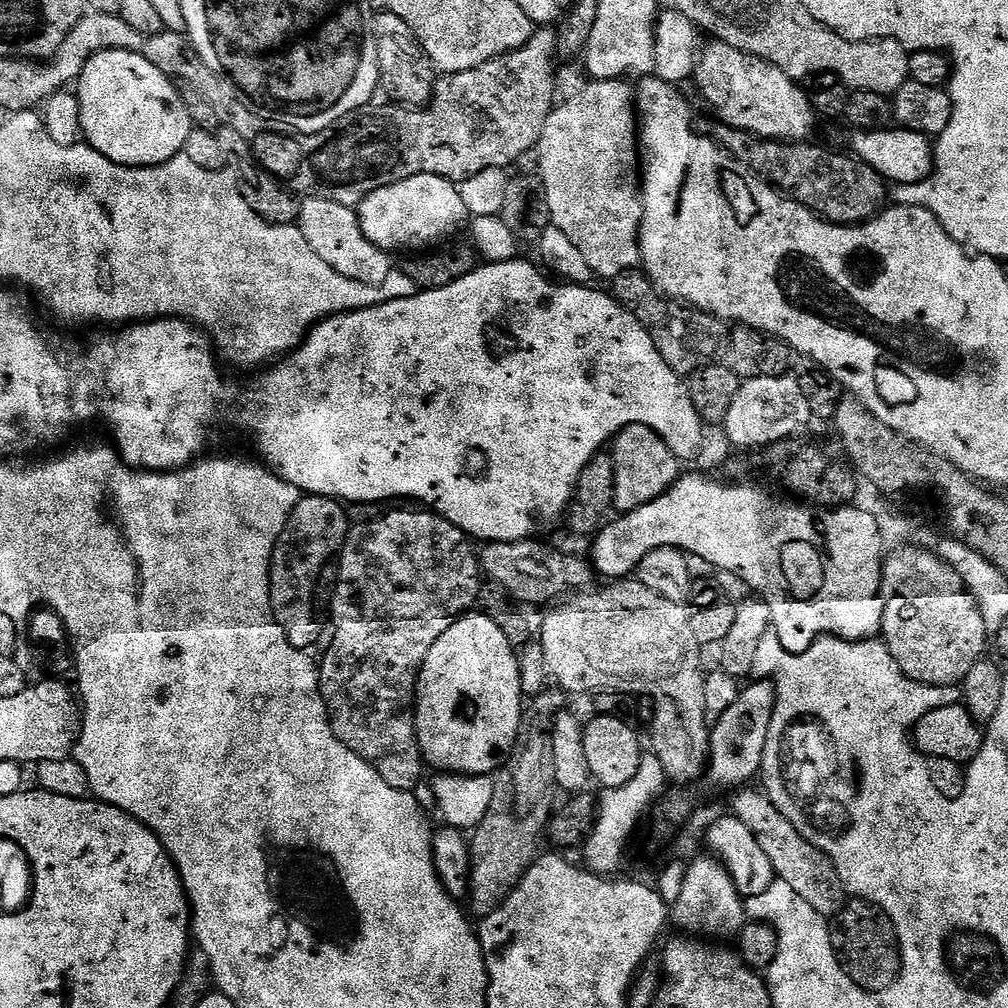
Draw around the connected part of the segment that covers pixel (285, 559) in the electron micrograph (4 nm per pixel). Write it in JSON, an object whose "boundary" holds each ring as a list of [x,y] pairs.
{"boundary":[[[304,494],[292,508],[286,524],[282,526],[282,534],[278,534],[268,567],[268,597],[272,603],[272,619],[288,637],[289,644],[296,648],[307,649],[316,632],[311,600],[316,575],[319,574],[320,567],[343,548],[349,531],[348,513],[341,501],[333,500],[331,496]]]}

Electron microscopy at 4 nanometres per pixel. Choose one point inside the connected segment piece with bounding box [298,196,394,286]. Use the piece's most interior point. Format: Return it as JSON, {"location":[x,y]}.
{"location":[333,229]}

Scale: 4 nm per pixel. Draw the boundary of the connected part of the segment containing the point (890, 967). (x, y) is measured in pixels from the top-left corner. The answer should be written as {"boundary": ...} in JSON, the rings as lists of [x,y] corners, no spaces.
{"boundary":[[[853,899],[845,903],[844,909],[831,921],[830,927],[836,957],[859,988],[867,992],[887,992],[894,986],[904,959],[894,922],[881,908],[875,908],[864,900]]]}

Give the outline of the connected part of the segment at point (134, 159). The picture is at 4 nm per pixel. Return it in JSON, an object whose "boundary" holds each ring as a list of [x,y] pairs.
{"boundary":[[[106,50],[98,53],[86,62],[74,91],[80,103],[83,139],[98,150],[98,154],[110,158],[110,162],[125,164],[127,168],[152,168],[183,153],[186,138],[190,138],[194,127],[188,107],[180,97],[179,87],[162,74],[158,66],[146,62],[139,51]]]}

